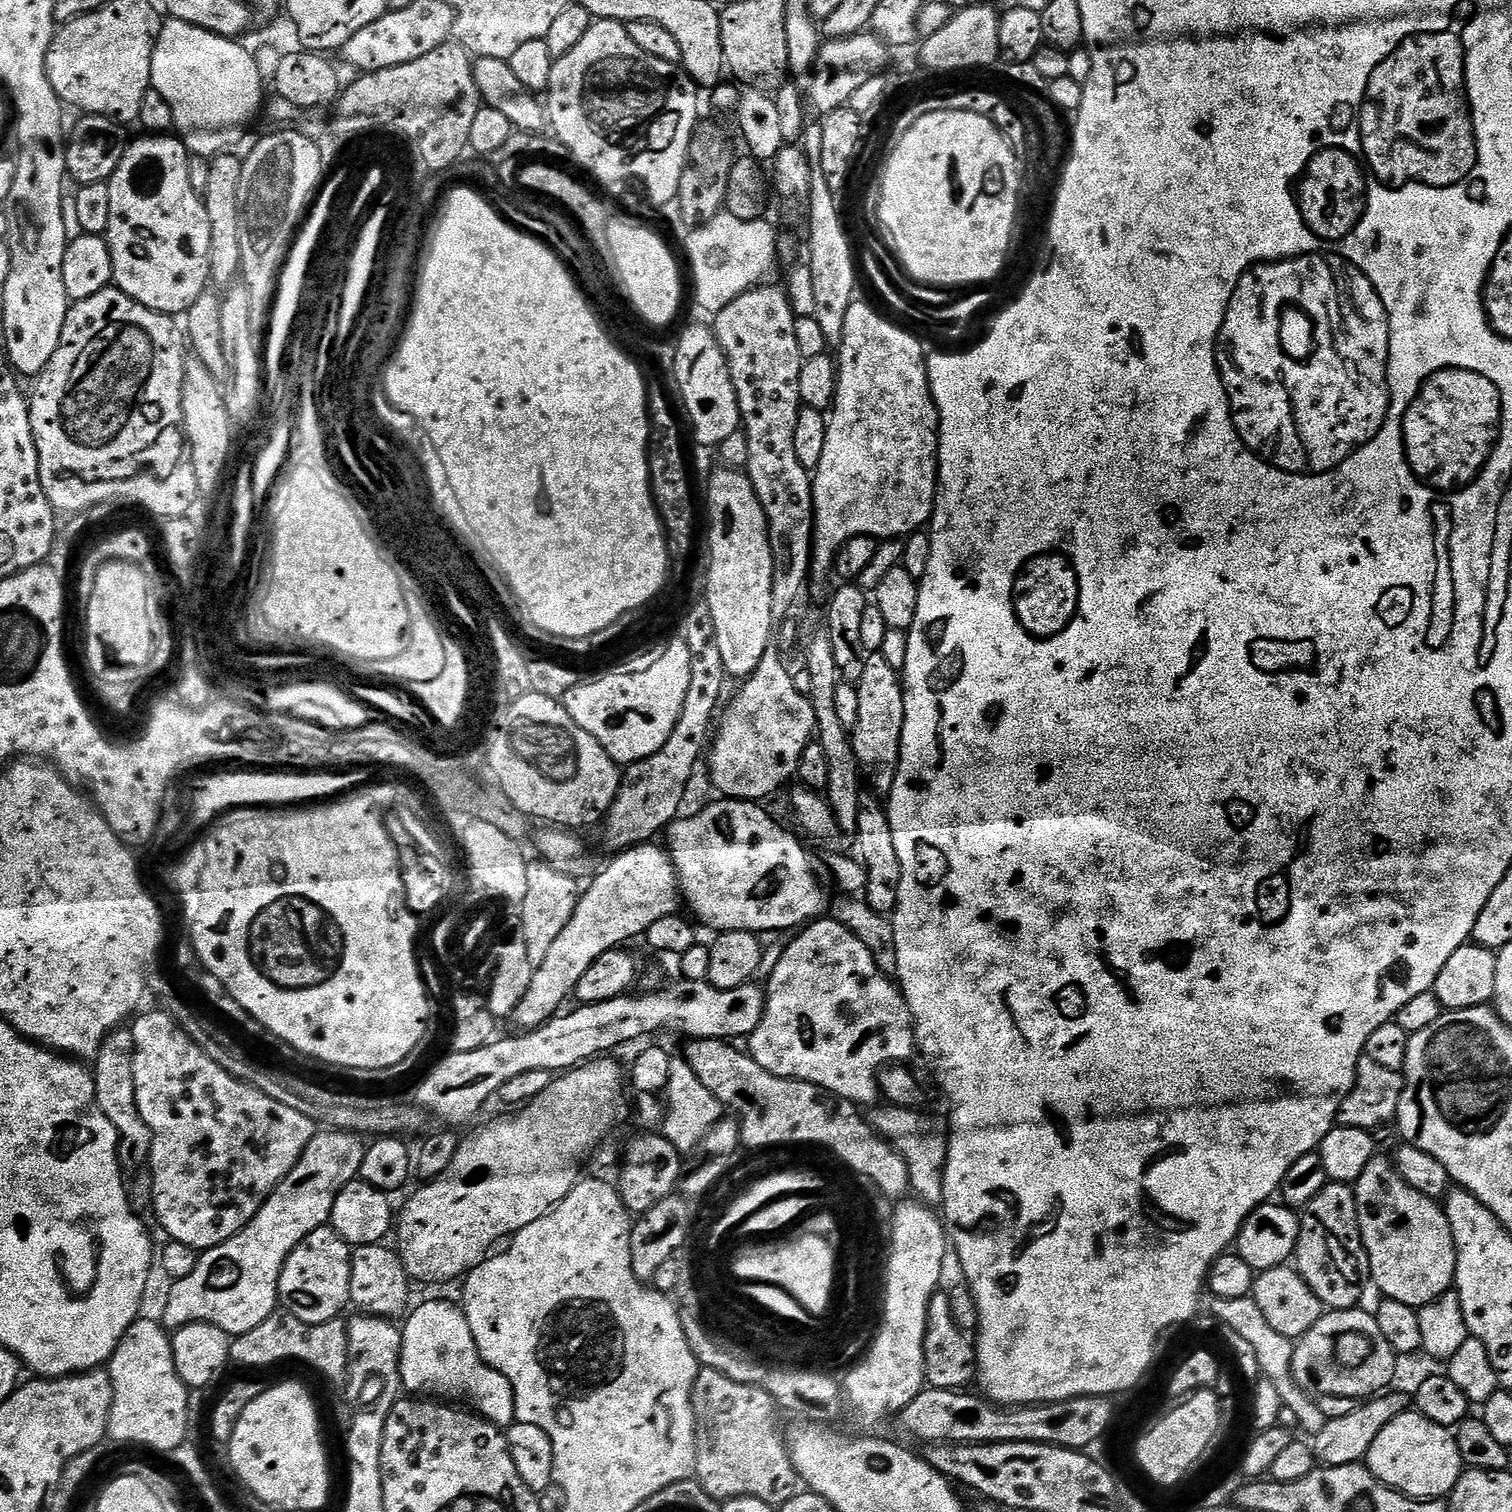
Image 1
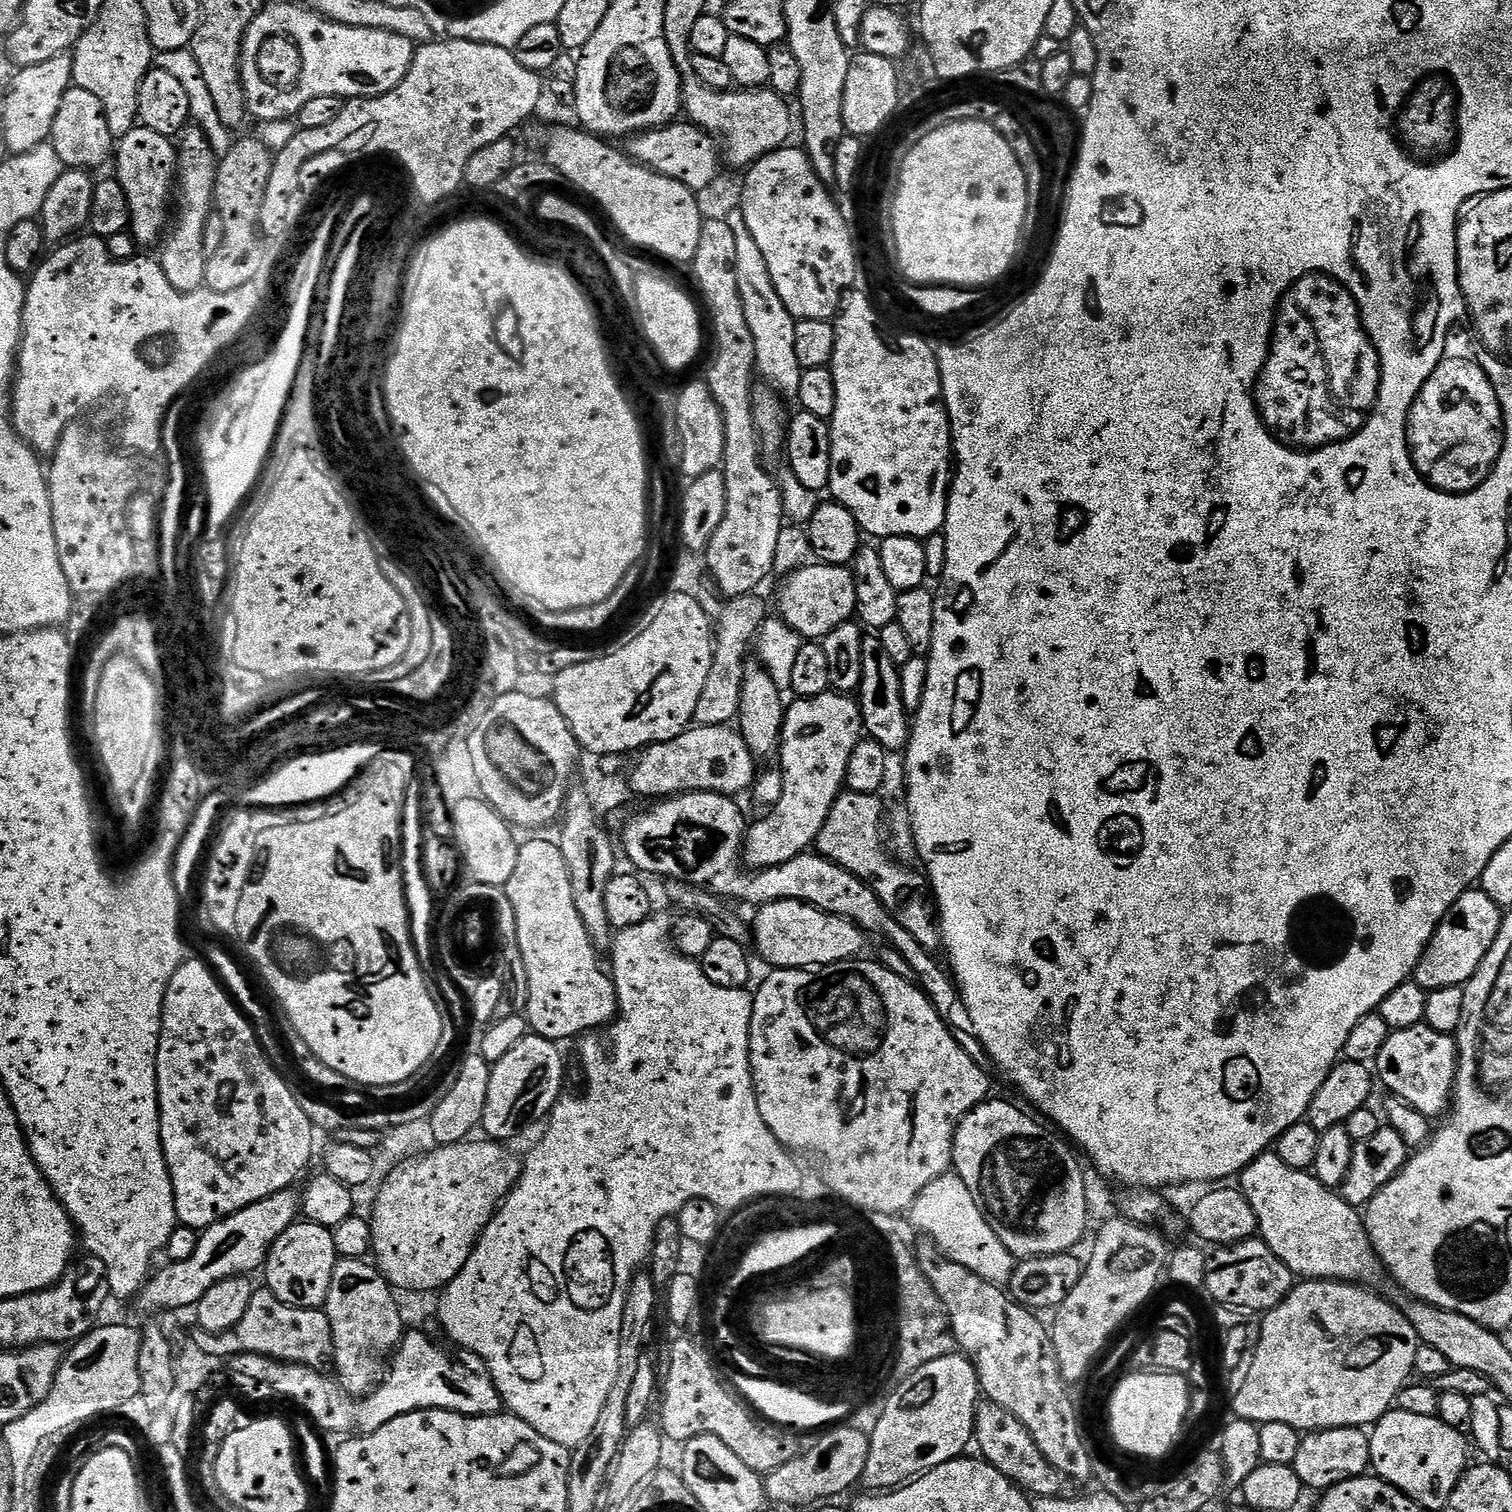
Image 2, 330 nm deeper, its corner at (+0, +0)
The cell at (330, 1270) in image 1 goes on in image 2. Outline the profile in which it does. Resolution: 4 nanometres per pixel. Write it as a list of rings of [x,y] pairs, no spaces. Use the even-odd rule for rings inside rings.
[[[297,1222],[279,1236],[268,1251],[264,1262],[263,1283],[290,1306],[323,1309],[328,1303],[328,1291],[337,1262],[336,1247],[331,1231],[317,1224]]]

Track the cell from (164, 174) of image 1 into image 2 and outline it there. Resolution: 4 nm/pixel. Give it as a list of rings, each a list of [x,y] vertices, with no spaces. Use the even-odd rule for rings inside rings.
[[[137,126],[130,130],[130,134],[119,137],[114,148],[115,164],[114,178],[120,183],[122,190],[126,190],[126,198],[130,202],[132,237],[140,246],[159,245],[170,224],[170,205],[174,200],[174,185],[178,180],[177,145],[169,137]]]

